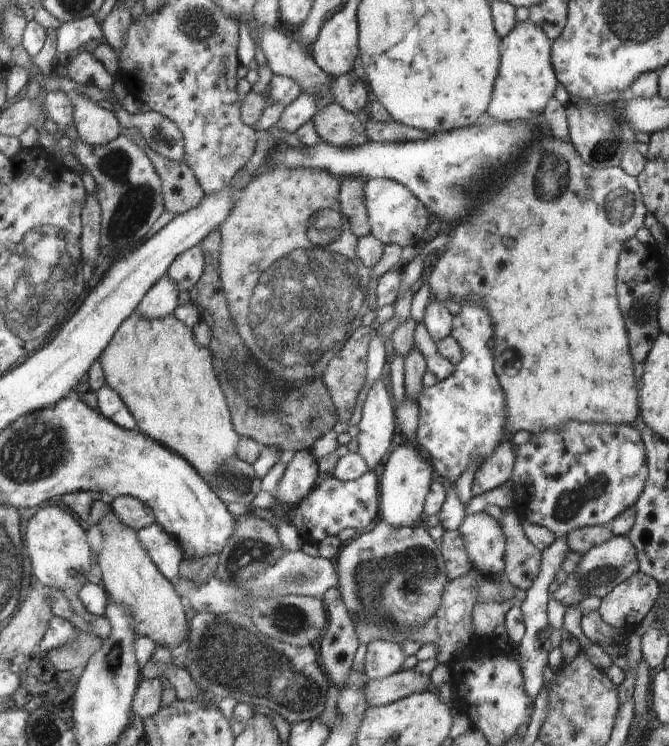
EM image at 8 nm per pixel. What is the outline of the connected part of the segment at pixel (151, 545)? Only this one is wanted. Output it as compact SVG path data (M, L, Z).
M158 524L142 528L137 532L139 542L151 556L155 566L172 583L179 572L179 565L185 558L176 540L170 537Z

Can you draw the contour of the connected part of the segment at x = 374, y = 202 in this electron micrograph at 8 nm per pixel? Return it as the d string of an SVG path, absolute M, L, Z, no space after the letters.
M388 178L367 179L364 186L366 208L370 222L370 233L386 244L400 247L416 246L430 224L429 212L419 198L406 186Z

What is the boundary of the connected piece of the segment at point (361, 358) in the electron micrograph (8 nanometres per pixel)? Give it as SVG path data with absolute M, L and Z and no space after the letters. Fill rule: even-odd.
M360 326L360 330L356 330L355 336L344 346L342 354L336 355L322 373L324 384L331 394L331 400L335 404L337 415L341 423L346 423L352 416L354 406L356 406L356 398L362 390L367 378L367 362L366 356L368 348L370 348L370 340L376 334L376 330L372 326Z

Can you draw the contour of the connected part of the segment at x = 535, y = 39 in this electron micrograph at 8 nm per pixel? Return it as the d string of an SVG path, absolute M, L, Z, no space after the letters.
M527 19L516 22L504 36L504 66L500 78L496 78L496 94L492 94L488 114L500 122L532 120L544 112L546 104L554 96L559 84L554 76L554 64L550 64L550 40L538 23Z

